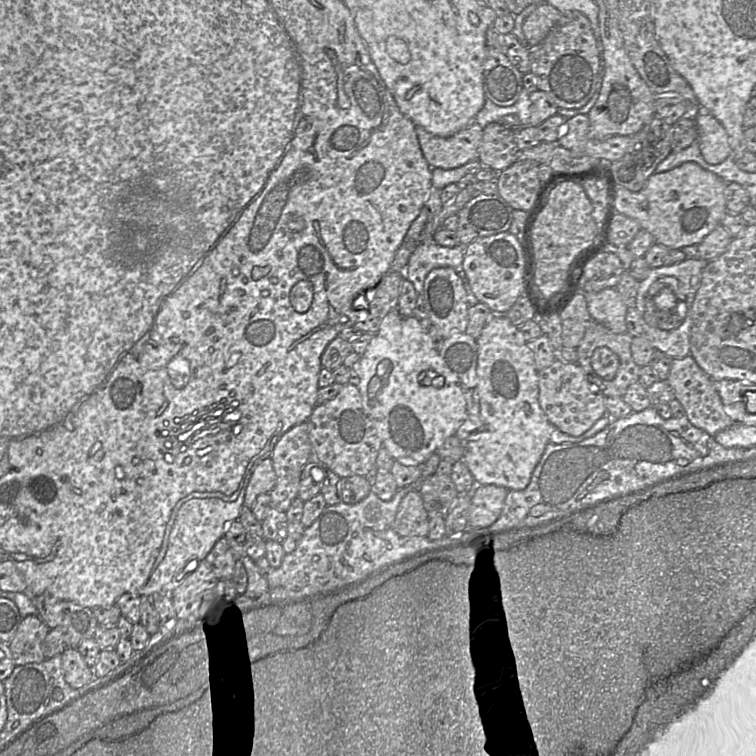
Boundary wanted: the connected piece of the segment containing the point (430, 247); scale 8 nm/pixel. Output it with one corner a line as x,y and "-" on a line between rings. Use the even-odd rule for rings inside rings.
421,242
412,252
404,278
409,280
416,292
422,294
427,274
434,268
451,267
461,277
469,305
479,303
474,295
463,268
465,247
459,244
455,247
444,247
435,242

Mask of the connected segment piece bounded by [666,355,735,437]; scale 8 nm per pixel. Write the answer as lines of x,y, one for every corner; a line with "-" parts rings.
691,355
682,359
672,359
666,383
671,387
675,398
685,409
686,416
693,426
714,437
735,423
725,412
721,397
714,386
714,381
699,367

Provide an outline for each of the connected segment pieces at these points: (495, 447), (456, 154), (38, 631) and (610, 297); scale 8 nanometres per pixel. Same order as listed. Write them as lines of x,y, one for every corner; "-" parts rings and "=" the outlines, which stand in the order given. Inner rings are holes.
496,314
485,325
477,342
478,383
473,389
474,403
480,405
482,426
479,433
465,443
462,461
467,465
477,485
498,485
508,490
522,490
531,480
548,443
551,426
539,404
538,372
534,354
527,346
519,327
512,324
506,314
=
472,122
449,137
438,137
421,126
415,131
424,158
432,168
452,169
478,160
483,128
=
28,615
22,618
9,642
15,665
40,663
45,660
42,642
49,630
38,615
=
606,288
597,293
583,293
592,319
617,334
626,333
628,303
615,288

